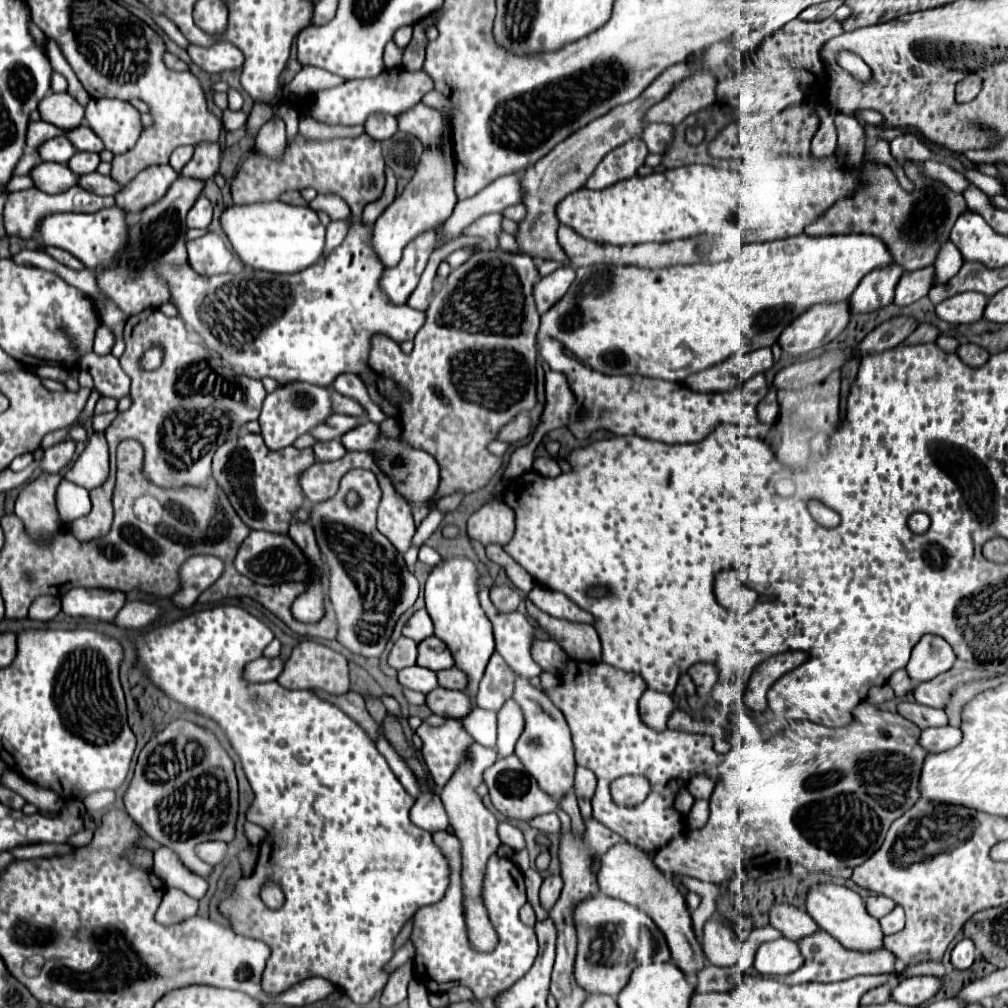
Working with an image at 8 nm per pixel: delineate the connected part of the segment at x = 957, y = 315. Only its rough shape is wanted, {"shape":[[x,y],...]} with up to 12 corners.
{"shape":[[962,292],[940,302],[936,314],[952,324],[982,318],[988,296]]}

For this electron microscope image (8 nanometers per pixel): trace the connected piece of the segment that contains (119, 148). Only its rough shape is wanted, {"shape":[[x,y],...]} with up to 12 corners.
{"shape":[[90,100],[84,118],[114,154],[144,130],[122,100]]}

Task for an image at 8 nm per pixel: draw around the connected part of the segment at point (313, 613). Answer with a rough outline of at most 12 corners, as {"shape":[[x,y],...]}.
{"shape":[[306,582],[294,602],[298,622],[326,614],[324,582]]}

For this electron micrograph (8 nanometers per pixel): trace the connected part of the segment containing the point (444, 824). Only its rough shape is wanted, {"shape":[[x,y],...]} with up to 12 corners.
{"shape":[[422,792],[410,820],[426,832],[448,828],[438,794]]}

